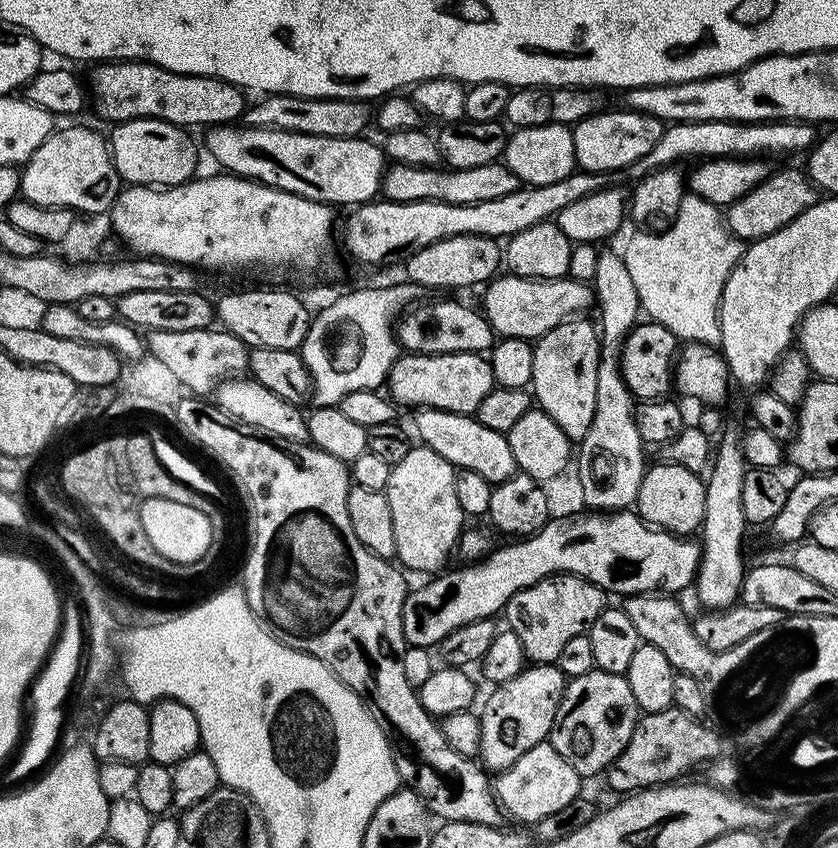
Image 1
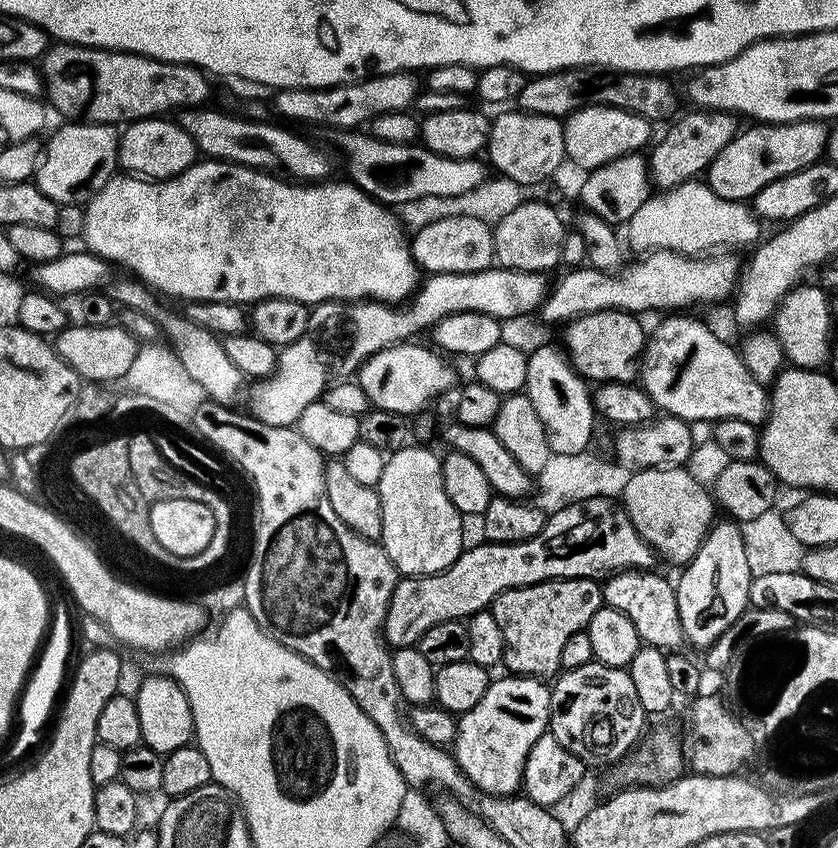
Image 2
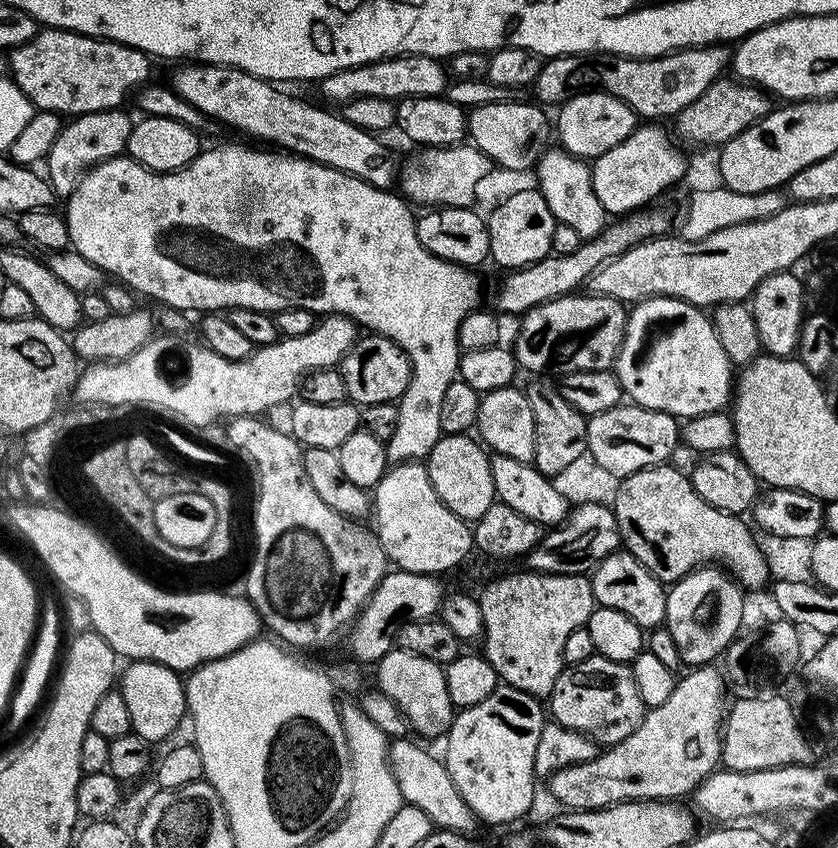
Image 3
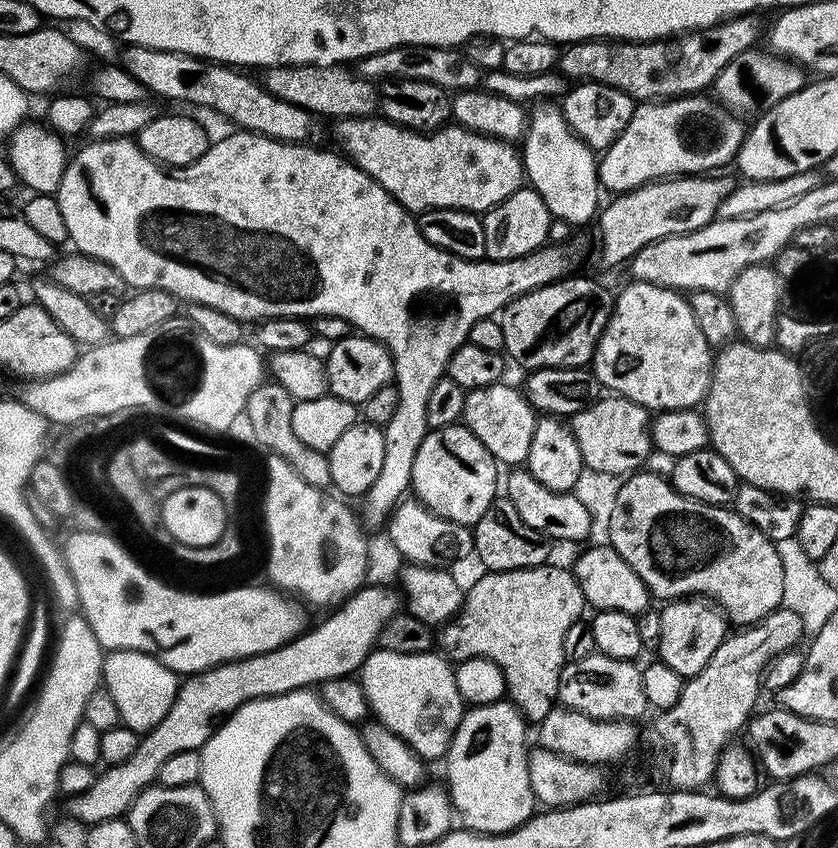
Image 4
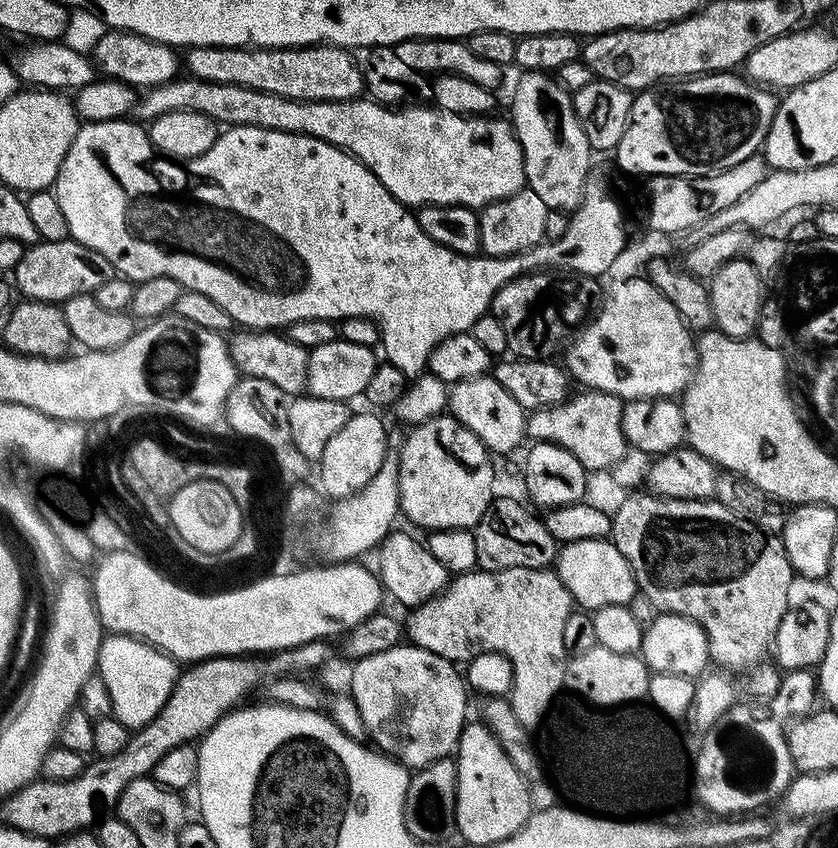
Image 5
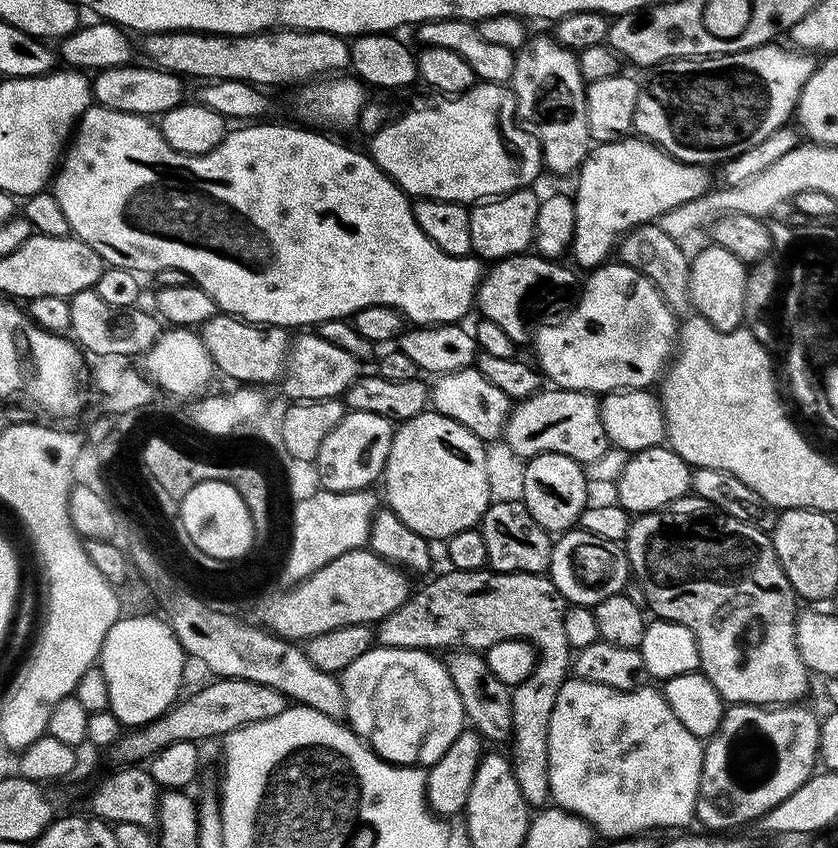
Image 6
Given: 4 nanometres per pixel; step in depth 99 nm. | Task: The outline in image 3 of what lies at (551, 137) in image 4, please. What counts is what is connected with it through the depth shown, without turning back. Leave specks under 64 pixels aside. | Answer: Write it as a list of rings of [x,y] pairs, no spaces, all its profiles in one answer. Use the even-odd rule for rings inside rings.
[[[549,150],[540,157],[540,162],[534,169],[534,175],[540,179],[538,190],[546,198],[546,206],[550,206],[550,214],[554,214],[557,224],[570,226],[579,234],[581,241],[594,239],[605,228],[606,213],[602,202],[598,202],[598,194],[594,194],[592,169],[585,161],[578,160],[563,150]]]

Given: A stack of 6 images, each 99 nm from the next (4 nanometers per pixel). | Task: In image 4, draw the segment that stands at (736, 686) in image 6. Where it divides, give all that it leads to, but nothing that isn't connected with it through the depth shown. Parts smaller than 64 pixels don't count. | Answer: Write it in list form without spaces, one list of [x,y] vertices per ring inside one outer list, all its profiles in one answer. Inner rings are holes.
[[[637,470],[631,473],[631,475],[621,483],[617,497],[614,499],[614,510],[611,511],[610,515],[609,542],[611,548],[627,562],[630,566],[630,570],[634,570],[634,574],[638,574],[638,578],[642,578],[642,582],[648,587],[649,593],[651,593],[655,599],[657,596],[660,602],[671,602],[688,597],[707,598],[709,601],[719,605],[725,617],[736,626],[747,626],[758,623],[759,620],[770,615],[775,608],[781,607],[783,602],[782,560],[776,549],[777,541],[770,539],[766,534],[762,534],[762,530],[758,530],[750,522],[743,520],[731,507],[721,506],[719,504],[704,504],[700,500],[683,496],[683,494],[672,485],[672,481],[669,477],[659,476],[656,473],[650,473],[645,470]]]

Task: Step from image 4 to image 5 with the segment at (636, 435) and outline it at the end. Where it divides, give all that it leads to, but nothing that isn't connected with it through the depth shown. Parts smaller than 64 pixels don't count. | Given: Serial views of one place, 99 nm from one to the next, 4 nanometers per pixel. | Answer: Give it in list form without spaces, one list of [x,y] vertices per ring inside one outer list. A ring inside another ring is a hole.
[[[588,390],[583,394],[585,396],[573,395],[558,406],[531,413],[526,420],[526,436],[537,444],[557,444],[562,450],[570,450],[587,473],[607,472],[630,447],[622,430],[625,401],[609,392]]]

